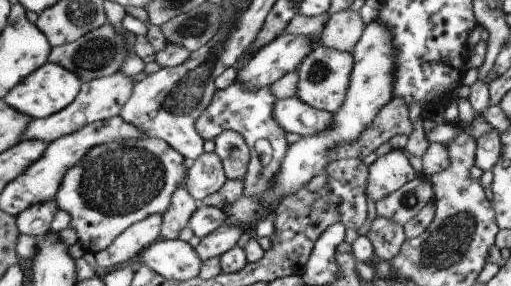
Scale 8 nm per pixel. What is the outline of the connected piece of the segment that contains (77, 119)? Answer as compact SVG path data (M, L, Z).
M119 71L113 76L97 78L92 82L83 83L82 92L79 92L78 99L70 107L45 119L33 119L22 140L43 140L43 142L53 143L62 137L81 131L95 122L121 115L123 106L133 96L135 86L135 80L131 76Z

